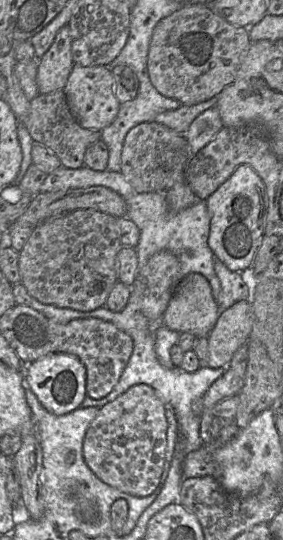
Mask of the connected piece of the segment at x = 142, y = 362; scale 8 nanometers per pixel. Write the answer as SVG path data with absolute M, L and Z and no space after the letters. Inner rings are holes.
M134 280L130 286L130 297L126 307L120 312L114 312L105 306L97 308L93 311L78 311L71 308L62 308L55 305L44 304L31 298L29 307L39 311L49 320L57 323L67 323L73 319L79 318L97 318L112 323L118 329L124 331L133 340L133 352L129 361L115 387L112 391L101 399L93 399L85 397L81 403L81 408L98 407L99 409L105 404L115 400L118 396L126 392L131 386L144 383L156 391L165 405L171 405L175 411L175 416L178 423L179 439L184 439L184 451L190 453L198 450L203 444L200 436L201 429L201 400L210 388L210 386L220 378L227 367L211 368L207 365L202 365L194 372L187 372L175 366L172 368L164 367L158 360L155 351L156 331L159 327L164 326L162 318L150 320L141 311L143 296L143 283L141 280Z

